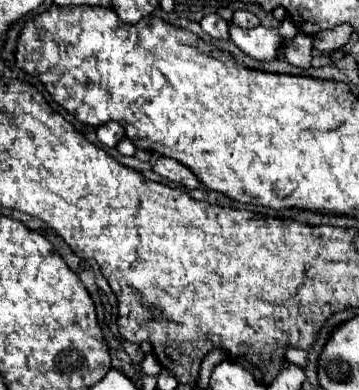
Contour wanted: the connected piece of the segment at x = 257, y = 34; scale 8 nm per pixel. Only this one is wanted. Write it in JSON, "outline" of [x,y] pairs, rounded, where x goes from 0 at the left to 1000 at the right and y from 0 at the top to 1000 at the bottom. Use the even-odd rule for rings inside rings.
{"outline":[[[794,46],[783,72],[749,77],[733,67],[716,72],[671,72],[660,62],[638,62],[638,97],[694,144],[716,154],[755,154],[772,144],[772,128],[783,123],[788,103],[805,103],[827,87],[827,72],[816,67],[811,46]]]}

